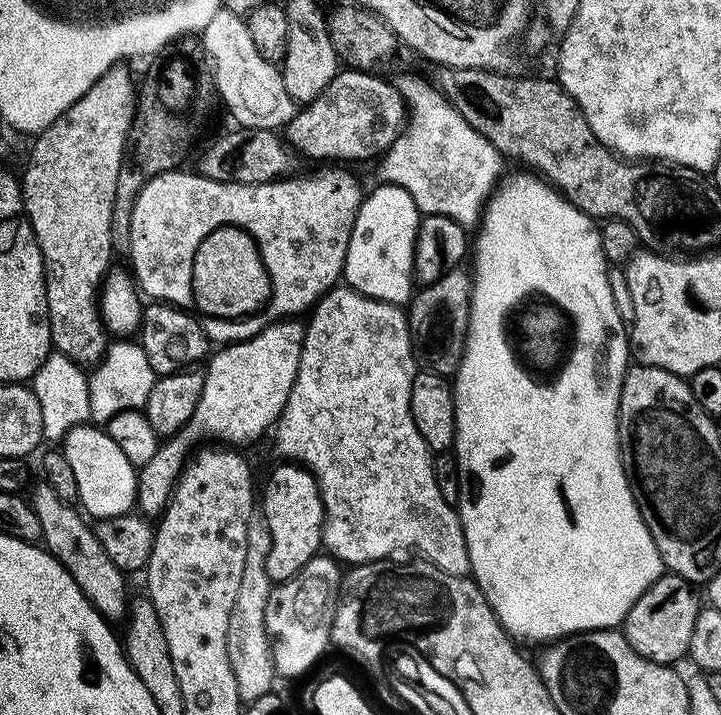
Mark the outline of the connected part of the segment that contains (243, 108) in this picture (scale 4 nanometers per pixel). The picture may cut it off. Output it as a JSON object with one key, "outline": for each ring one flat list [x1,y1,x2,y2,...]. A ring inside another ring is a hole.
{"outline":[[221,6,214,14,214,18,206,22,202,39,204,39,204,52,208,55,206,63,212,73,212,83,215,85,219,103,224,103,228,107,229,114,236,119,235,123,239,127,280,130,290,123,292,115,298,111,298,105,290,98,290,94,286,94,283,71,266,58,262,58,262,54,258,54,257,48,254,47,254,38,250,38,245,17]]}

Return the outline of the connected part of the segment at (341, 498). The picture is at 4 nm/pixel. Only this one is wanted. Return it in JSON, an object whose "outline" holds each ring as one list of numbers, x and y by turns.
{"outline":[[337,286,318,301,314,311,307,317,302,342,302,354,298,362,298,378,294,378,294,386,290,390,290,398,286,398,286,406,280,419,274,425,276,432,276,448,283,459,295,462,308,469,318,482,322,502,324,503,324,539,322,548,328,556,344,566,365,564,375,560,387,560,394,552,406,550,417,552,429,560,431,567,437,572,445,572,461,578,471,573,470,554,466,550,466,538,462,530,459,511,446,498,442,498,442,490,438,490,434,454,426,446,422,434,418,434,418,426,414,426,414,418,410,414,410,394,414,386,414,378,418,371,416,355,412,352,412,339,408,329,408,318,403,307,387,304,356,292,347,286]]}

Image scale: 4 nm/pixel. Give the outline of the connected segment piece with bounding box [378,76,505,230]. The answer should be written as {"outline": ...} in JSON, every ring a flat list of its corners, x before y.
{"outline":[[400,76,395,77,394,83,408,109,408,118,400,137,379,157,379,179,402,186,414,198,421,214,446,214,458,226,475,229,484,214,484,205,501,179,505,161,500,151,450,106,431,79]]}

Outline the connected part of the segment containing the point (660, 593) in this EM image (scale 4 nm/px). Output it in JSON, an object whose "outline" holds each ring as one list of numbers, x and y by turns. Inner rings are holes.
{"outline":[[675,574,661,575,630,606,626,614,622,631,626,642,650,662,669,666,679,665,679,660,690,653,690,638,694,638,694,622,702,611,702,596,686,578],[701,600,701,604,700,604]]}

